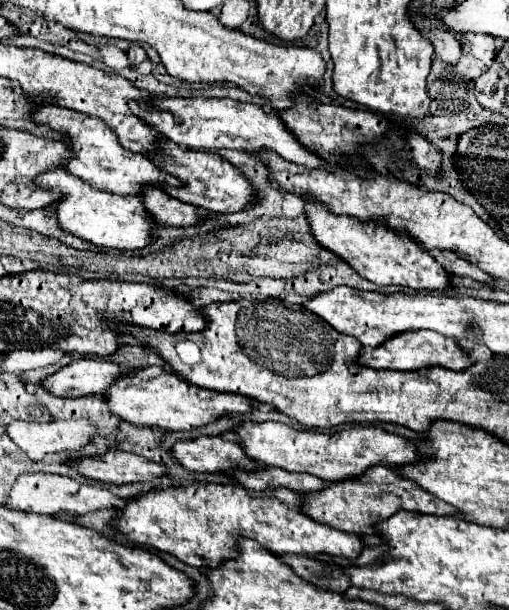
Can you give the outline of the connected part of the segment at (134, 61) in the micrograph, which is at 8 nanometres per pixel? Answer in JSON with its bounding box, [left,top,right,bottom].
[126,45,148,67]

